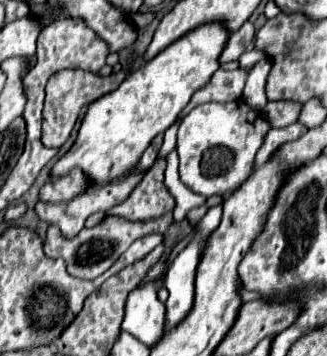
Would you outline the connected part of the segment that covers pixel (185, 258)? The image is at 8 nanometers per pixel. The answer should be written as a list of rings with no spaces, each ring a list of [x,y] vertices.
[[[213,206],[197,224],[195,224],[195,236],[191,238],[191,242],[173,258],[169,270],[167,270],[167,276],[165,276],[165,288],[169,290],[169,300],[167,300],[167,330],[177,326],[185,314],[189,314],[191,306],[193,306],[193,296],[195,296],[195,272],[197,272],[197,266],[203,258],[203,250],[207,248],[207,242],[209,242],[209,236],[215,232],[215,228],[219,226],[221,222],[221,206]]]

